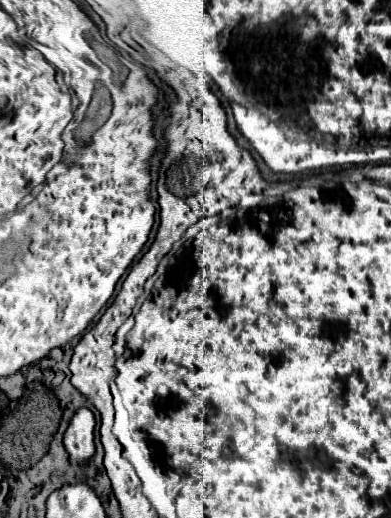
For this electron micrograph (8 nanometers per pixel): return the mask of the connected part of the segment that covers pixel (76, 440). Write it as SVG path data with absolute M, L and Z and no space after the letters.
M80 409L64 433L64 447L70 463L84 465L94 455L94 415L90 409Z

